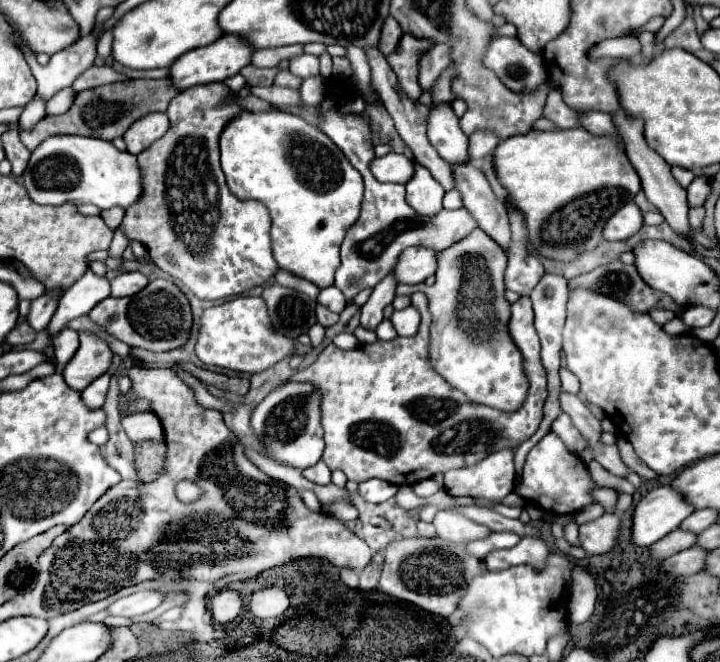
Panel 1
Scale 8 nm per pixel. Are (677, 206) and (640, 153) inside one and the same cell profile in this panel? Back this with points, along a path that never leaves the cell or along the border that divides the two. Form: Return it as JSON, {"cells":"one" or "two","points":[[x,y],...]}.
{"cells":"one","points":[[663,180]]}

